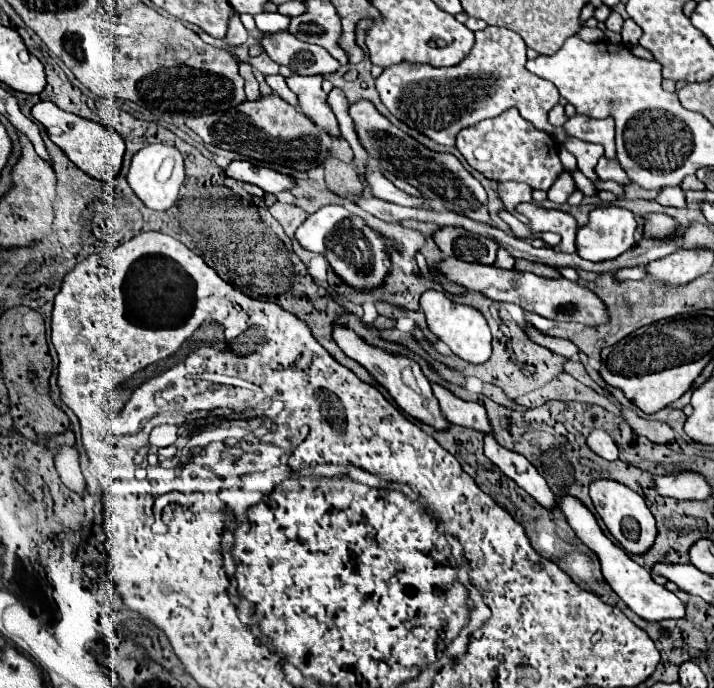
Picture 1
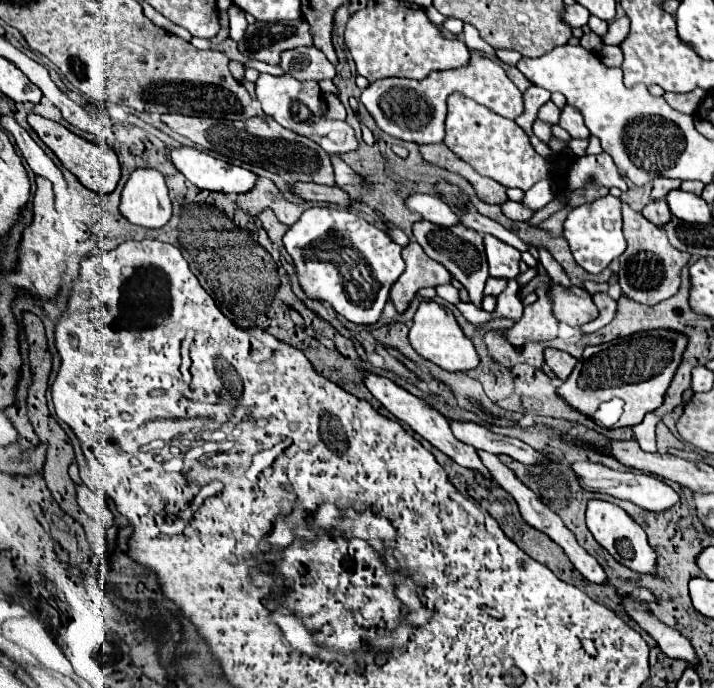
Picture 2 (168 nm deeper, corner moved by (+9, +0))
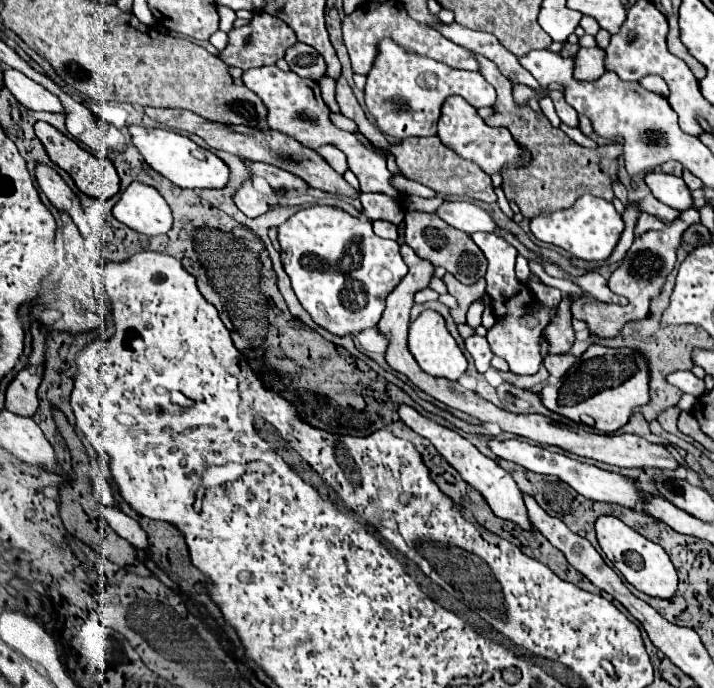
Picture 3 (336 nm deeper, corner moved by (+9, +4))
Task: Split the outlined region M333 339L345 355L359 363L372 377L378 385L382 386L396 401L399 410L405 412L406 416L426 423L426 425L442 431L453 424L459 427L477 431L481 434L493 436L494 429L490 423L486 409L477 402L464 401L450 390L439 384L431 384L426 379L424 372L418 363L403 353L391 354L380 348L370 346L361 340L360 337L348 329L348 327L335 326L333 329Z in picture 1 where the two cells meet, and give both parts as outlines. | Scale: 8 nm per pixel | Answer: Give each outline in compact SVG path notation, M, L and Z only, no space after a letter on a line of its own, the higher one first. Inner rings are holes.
M335 326L333 329L333 339L345 355L359 363L372 377L378 385L382 386L396 401L399 410L405 412L406 416L426 423L426 425L442 431L449 428L438 399L432 391L432 384L426 379L424 372L420 369L418 363L403 353L391 354L380 348L370 346L370 344L361 340L360 337L348 329L348 327Z
M432 384L432 391L449 423L477 431L484 436L494 435L486 409L477 402L464 401L439 384Z

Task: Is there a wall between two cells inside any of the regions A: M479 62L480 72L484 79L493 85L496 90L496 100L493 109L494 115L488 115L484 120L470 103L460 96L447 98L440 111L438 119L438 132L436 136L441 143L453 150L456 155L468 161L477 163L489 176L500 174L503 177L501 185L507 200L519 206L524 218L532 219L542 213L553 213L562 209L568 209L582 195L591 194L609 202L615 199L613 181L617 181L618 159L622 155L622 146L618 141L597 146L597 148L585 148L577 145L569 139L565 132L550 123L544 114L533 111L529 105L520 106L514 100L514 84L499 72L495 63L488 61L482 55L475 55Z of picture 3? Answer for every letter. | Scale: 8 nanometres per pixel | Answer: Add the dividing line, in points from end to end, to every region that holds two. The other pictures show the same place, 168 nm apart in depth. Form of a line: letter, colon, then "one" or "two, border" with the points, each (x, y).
A: two, border (483, 121), (491, 126), (503, 126), (529, 156), (527, 162), (508, 164), (500, 173)

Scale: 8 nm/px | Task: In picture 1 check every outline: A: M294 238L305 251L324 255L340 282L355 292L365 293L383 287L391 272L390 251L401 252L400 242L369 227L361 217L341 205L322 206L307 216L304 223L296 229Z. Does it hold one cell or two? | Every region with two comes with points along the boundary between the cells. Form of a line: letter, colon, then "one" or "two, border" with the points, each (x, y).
A: one

